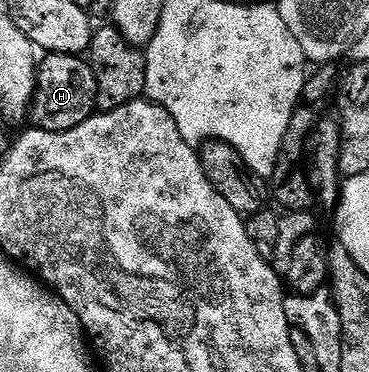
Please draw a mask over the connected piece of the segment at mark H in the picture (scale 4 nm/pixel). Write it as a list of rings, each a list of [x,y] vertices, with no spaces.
[[[44,54],[38,60],[35,92],[31,98],[29,119],[40,131],[68,131],[96,114],[97,77],[90,62],[78,55]]]

